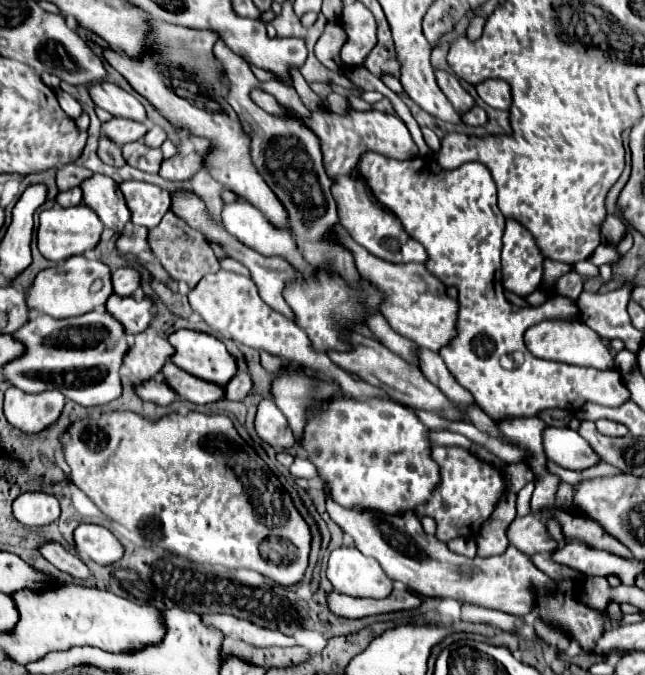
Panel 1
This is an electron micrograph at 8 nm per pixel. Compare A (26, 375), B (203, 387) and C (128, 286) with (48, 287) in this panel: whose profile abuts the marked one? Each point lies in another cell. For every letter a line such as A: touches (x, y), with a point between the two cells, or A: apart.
A: touches (68, 317)
B: apart
C: touches (112, 282)

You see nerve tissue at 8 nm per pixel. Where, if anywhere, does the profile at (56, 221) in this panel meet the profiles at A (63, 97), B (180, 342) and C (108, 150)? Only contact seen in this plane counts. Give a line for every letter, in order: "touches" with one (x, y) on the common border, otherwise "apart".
A: apart
B: apart
C: apart

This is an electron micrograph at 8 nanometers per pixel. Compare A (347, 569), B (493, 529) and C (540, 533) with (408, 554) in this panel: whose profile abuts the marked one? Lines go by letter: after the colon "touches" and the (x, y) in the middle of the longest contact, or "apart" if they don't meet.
A: touches (374, 560)
B: touches (495, 554)
C: touches (520, 550)

